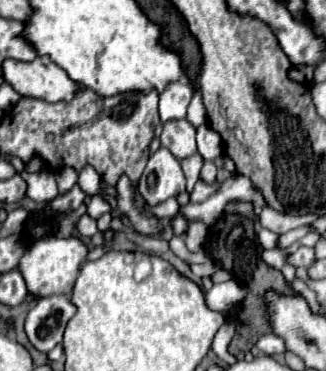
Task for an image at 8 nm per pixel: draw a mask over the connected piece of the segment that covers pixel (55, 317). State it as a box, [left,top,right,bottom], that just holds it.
[26,295,76,353]

